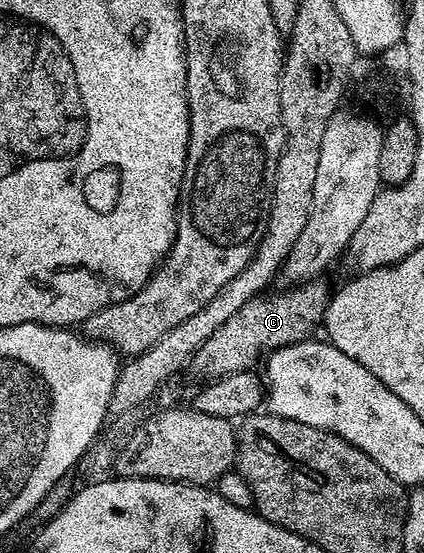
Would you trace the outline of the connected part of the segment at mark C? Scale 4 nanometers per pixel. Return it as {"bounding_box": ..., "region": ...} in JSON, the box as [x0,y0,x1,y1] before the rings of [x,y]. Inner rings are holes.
{"bounding_box":[192,279,332,379],"region":[[[311,279],[291,284],[283,293],[267,292],[261,297],[254,297],[224,327],[216,327],[216,332],[208,338],[208,343],[194,352],[192,369],[202,379],[213,379],[233,372],[253,370],[254,364],[280,347],[288,347],[297,341],[307,340],[314,328],[323,324],[326,316],[326,304],[332,296],[331,286],[326,286],[322,279]]]}

